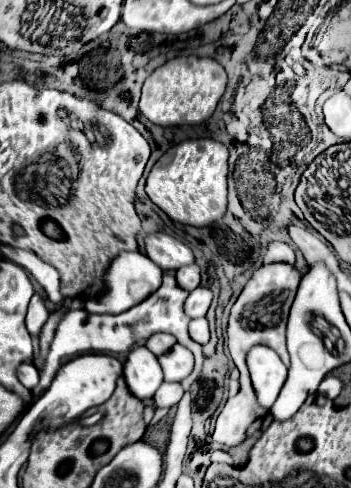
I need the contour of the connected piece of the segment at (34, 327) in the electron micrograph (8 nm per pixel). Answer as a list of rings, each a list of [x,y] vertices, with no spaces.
[[[33,294],[31,298],[31,304],[29,304],[29,312],[27,312],[27,320],[25,320],[25,326],[27,326],[27,332],[31,336],[39,336],[45,322],[49,318],[49,310],[45,308],[43,304],[43,298],[39,294]]]

